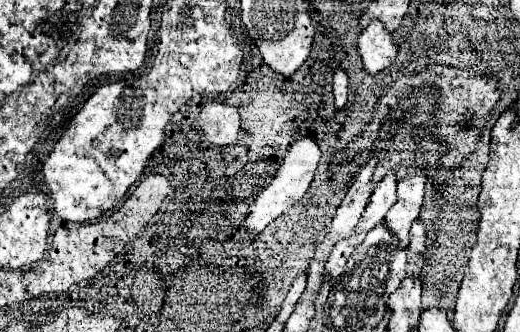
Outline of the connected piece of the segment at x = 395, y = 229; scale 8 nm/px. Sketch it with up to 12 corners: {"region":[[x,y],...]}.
{"region":[[425,173],[397,181],[397,203],[383,219],[397,247],[409,245],[421,213]]}

